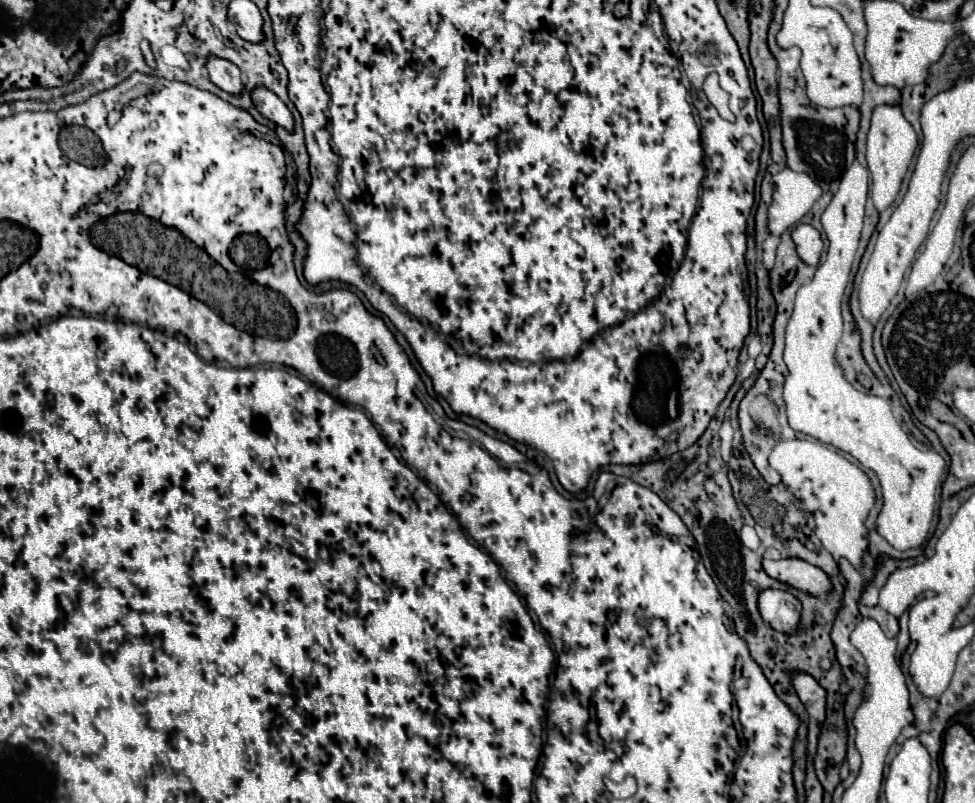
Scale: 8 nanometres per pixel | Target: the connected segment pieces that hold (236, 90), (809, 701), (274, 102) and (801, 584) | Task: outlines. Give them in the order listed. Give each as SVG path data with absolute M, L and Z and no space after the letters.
M210 58L208 64L206 64L206 70L210 74L210 80L222 88L224 92L228 94L242 94L244 90L244 84L242 84L242 78L240 78L240 70L238 66L230 64L228 60L218 60L218 58Z
M804 672L794 676L794 688L808 710L810 724L820 726L826 718L826 690L812 676L806 676Z
M256 88L252 100L254 100L256 110L264 118L268 118L270 122L282 126L288 132L294 130L294 118L290 114L290 110L286 108L286 104L282 100L278 100L278 96L274 96L274 92L270 92L268 88Z
M764 558L764 570L770 578L784 582L810 596L824 596L832 590L828 576L820 568L814 568L812 564L800 558L780 558L780 560Z

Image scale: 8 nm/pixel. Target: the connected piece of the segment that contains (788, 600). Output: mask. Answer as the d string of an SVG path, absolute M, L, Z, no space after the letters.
M764 590L760 592L760 614L766 624L770 624L776 632L796 634L800 624L800 602L790 592L784 590Z

